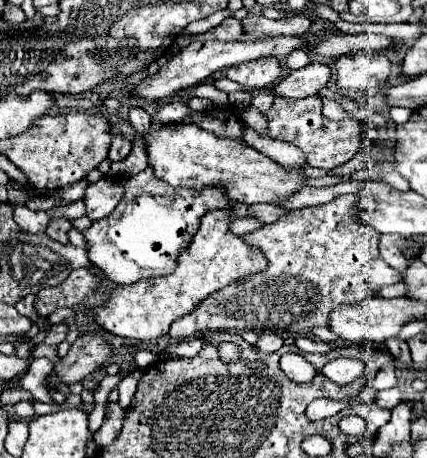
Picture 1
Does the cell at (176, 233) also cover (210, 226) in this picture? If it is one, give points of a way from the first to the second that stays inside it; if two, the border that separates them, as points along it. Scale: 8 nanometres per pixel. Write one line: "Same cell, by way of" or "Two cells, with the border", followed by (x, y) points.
Two cells, with the border (146, 279), (171, 274), (177, 267), (177, 258), (180, 256), (180, 253), (189, 247), (195, 232), (199, 229), (201, 216), (211, 210), (228, 209)

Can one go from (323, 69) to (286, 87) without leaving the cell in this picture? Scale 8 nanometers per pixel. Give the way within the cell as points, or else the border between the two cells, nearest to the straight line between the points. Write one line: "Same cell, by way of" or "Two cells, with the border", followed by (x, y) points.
Same cell, by way of (293, 85)

